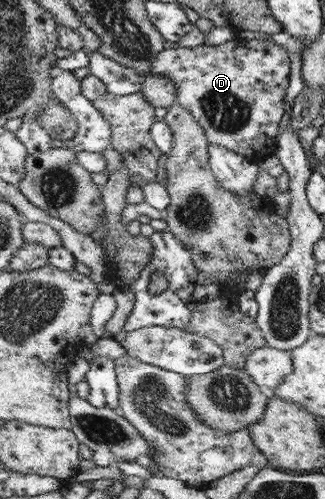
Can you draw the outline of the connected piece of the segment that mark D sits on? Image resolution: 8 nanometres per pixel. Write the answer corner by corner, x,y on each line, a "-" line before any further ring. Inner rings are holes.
232,39
217,46
203,44
191,48
163,49
152,62
149,75
167,75
175,81
178,88
176,105
180,104
196,117
211,144
240,153
256,164
276,151
277,126
285,114
283,96
289,88
289,56
285,47
275,41
265,44
259,39

